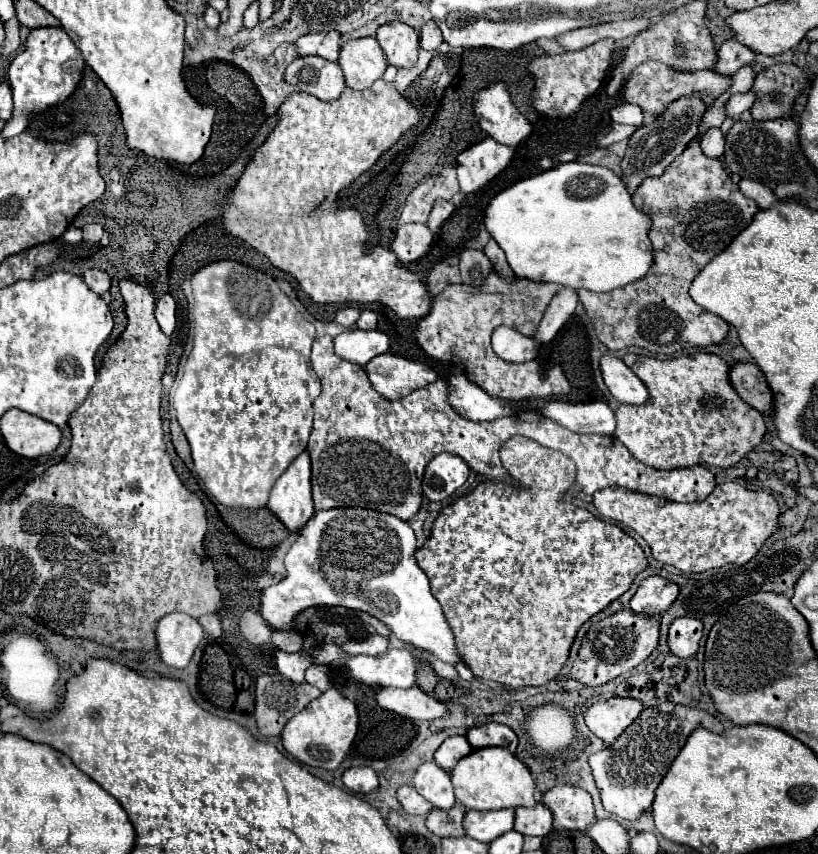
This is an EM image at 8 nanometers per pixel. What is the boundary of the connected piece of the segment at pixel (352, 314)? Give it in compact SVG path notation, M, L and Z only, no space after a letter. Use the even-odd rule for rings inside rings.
M342 308L342 310L336 314L334 320L336 320L338 324L346 326L346 328L352 328L352 326L356 324L358 316L360 316L360 310L356 310L356 308Z

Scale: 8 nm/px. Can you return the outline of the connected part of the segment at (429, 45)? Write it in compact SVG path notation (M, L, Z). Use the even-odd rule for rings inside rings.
M426 22L420 30L420 48L424 50L438 50L438 46L442 44L442 32L438 30L436 22Z

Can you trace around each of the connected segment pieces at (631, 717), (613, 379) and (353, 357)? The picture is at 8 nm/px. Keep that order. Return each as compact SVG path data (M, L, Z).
M610 698L592 704L584 712L584 722L592 734L612 744L644 710L642 702L630 698Z
M604 354L600 358L600 370L602 378L610 390L610 394L622 402L622 404L646 404L648 402L648 390L640 382L638 376L632 374L632 370L616 356Z
M346 330L334 338L334 352L342 360L366 366L374 356L384 354L390 346L386 334L378 330Z

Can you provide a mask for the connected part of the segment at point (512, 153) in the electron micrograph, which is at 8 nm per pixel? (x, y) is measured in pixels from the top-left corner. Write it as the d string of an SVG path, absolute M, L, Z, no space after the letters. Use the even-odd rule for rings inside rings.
M484 138L482 142L470 146L458 154L458 184L464 194L476 192L496 178L502 170L510 166L516 158L516 146L504 146L494 138Z

